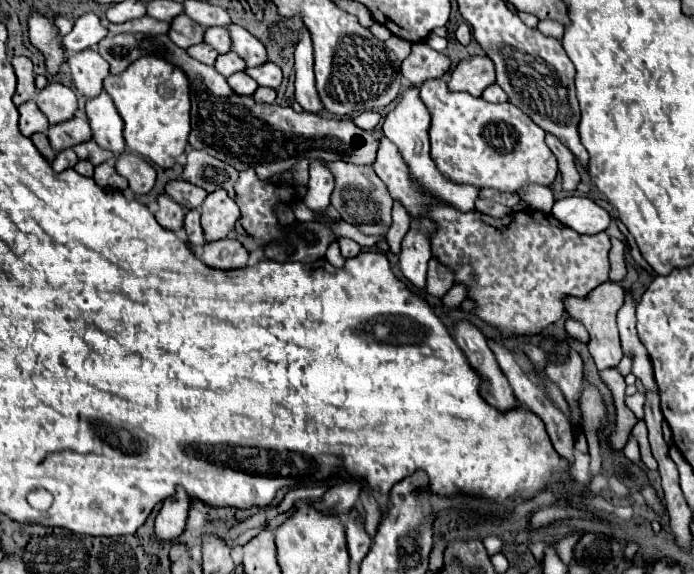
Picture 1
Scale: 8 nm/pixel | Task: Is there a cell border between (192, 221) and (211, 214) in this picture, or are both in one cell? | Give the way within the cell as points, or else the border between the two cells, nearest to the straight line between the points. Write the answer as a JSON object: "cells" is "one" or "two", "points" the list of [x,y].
{"cells":"two","points":[[199,209],[199,213],[201,214],[201,227],[203,230],[205,243]]}

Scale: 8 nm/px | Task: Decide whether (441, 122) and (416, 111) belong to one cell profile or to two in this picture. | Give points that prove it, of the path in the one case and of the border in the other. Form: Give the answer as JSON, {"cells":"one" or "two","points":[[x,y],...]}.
{"cells":"two","points":[[419,87],[422,102],[424,102],[431,114],[431,126],[429,129],[431,157],[436,163],[438,170],[452,182],[471,184],[481,189]]}

